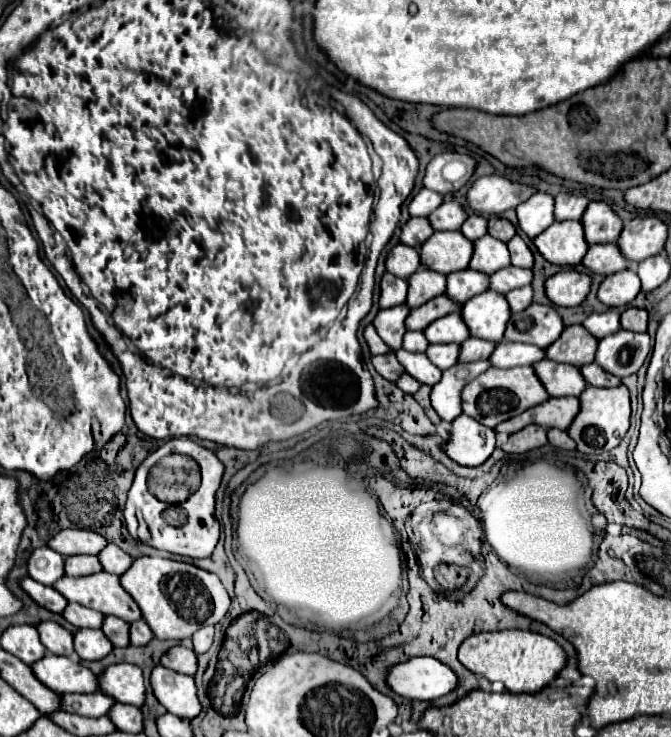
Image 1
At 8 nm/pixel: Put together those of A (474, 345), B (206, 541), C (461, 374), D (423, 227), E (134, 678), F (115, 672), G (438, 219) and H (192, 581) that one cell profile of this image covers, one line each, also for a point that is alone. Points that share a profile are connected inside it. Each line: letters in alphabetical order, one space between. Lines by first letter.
A
B
C
D
E F
G
H

